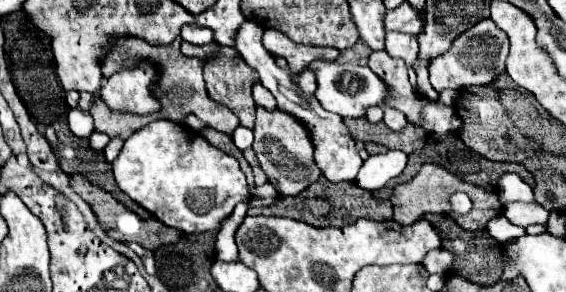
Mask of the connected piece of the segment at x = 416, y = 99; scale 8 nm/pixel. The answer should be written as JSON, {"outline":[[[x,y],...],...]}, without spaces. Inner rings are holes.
{"outline":[[[381,50],[371,52],[369,68],[387,84],[387,104],[401,110],[411,124],[421,124],[421,110],[423,104],[427,104],[427,98],[415,92],[415,88],[411,86],[405,62],[395,60],[385,50]]]}

